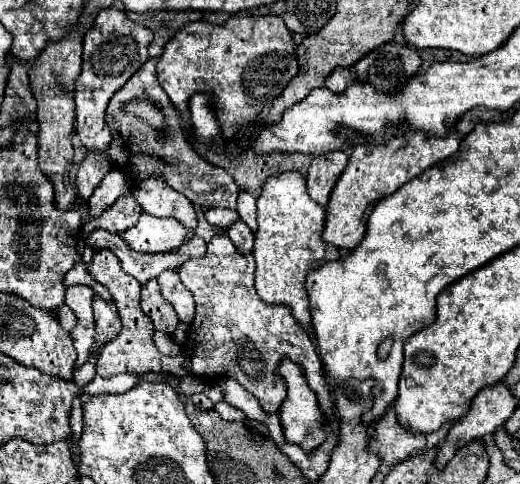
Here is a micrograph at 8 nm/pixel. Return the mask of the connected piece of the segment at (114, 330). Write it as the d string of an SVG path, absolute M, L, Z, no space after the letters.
M96 297L96 303L94 303L94 321L96 321L96 335L94 335L94 343L92 343L92 349L88 353L88 359L106 343L110 343L112 339L118 337L120 333L120 317L118 313L114 313L106 303L104 299Z

